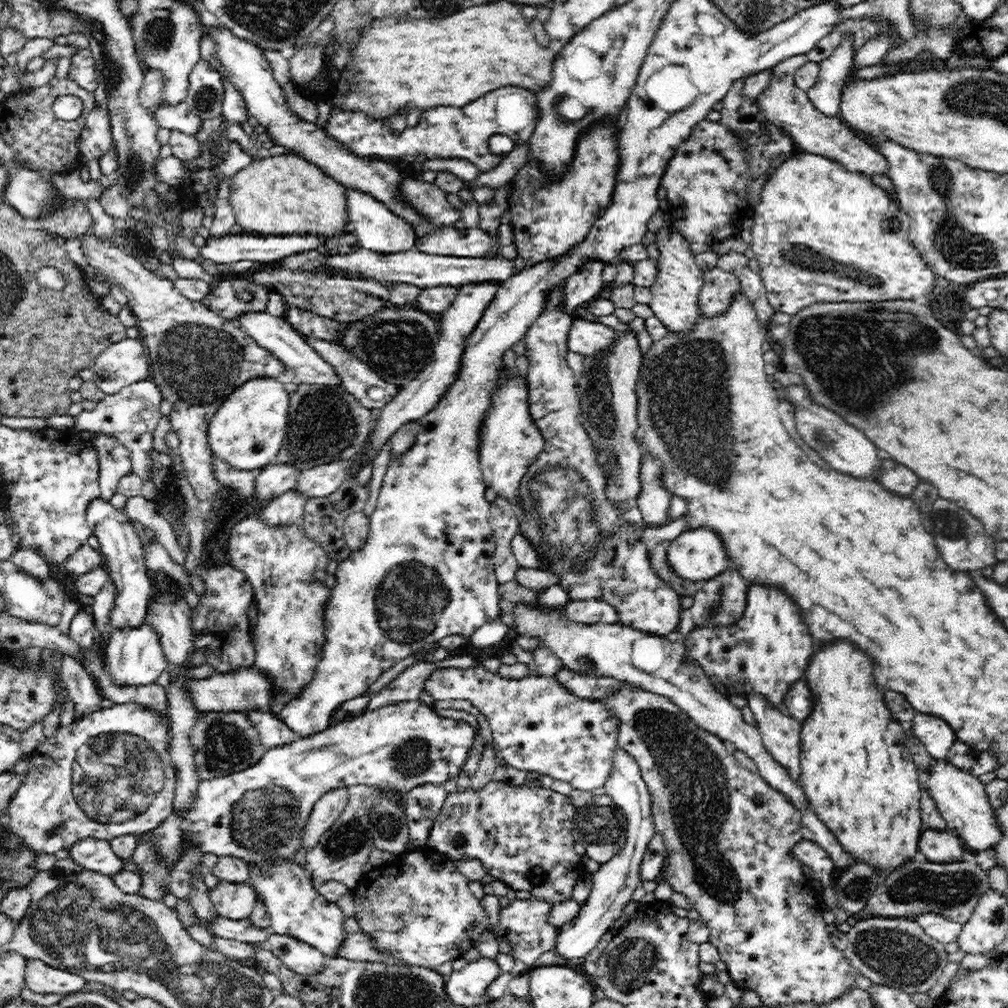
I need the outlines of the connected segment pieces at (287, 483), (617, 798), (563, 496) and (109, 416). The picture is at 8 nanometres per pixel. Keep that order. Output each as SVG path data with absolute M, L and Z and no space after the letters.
M280 463L269 464L262 470L256 471L256 480L254 484L256 488L254 488L254 495L250 497L255 496L255 500L258 500L257 502L262 502L262 500L273 499L280 493L284 494L284 492L288 492L288 490L292 490L296 487L299 474L300 471L295 470L294 467Z
M618 748L612 754L613 770L604 783L606 795L612 798L615 807L620 808L627 818L626 842L623 849L614 855L609 862L601 864L600 869L592 875L592 888L585 903L580 904L578 916L559 928L554 944L554 951L566 960L584 958L592 950L600 937L611 931L614 921L622 916L622 910L632 902L634 890L640 886L640 868L649 842L656 833L652 815L650 792L638 762L626 750Z
M566 282L548 290L546 310L523 338L529 364L529 411L545 443L522 482L531 516L521 522L521 533L535 539L546 572L558 574L557 584L568 592L570 601L603 600L616 609L623 625L670 636L680 627L680 595L652 569L650 552L640 542L642 531L630 525L624 505L606 499L604 469L596 461L596 447L578 418L577 377L566 360L567 338L577 316L565 308L566 291Z
M151 378L144 383L136 383L133 386L124 388L117 395L106 395L104 400L98 402L91 411L83 410L74 417L74 430L88 430L93 433L110 435L111 438L118 440L131 452L131 465L133 471L142 477L143 487L142 496L147 500L154 501L159 496L160 491L156 489L152 477L150 477L150 452L152 447L152 433L156 430L161 413L162 394L159 387Z

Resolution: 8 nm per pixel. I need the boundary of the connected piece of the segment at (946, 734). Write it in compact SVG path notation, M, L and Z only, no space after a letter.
M916 713L911 720L911 728L914 737L922 742L934 760L946 758L952 744L957 742L957 734L950 725L934 715Z

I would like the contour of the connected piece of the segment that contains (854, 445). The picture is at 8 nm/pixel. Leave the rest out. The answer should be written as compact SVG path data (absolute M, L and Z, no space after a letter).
M790 386L785 390L786 399L795 407L798 434L814 452L818 453L818 456L826 461L826 464L840 473L877 480L875 472L879 460L882 459L878 446L875 446L861 430L850 426L841 416L814 402L814 398L810 397L810 390L805 386Z

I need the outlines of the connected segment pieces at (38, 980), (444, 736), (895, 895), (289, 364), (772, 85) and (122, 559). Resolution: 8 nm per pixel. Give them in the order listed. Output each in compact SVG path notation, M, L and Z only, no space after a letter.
M38 959L25 960L26 988L38 994L68 996L85 986L85 977Z
M418 699L352 715L321 734L308 739L299 737L292 744L267 750L264 757L251 768L231 776L198 782L194 802L182 812L172 812L147 834L147 850L153 858L158 859L158 863L164 865L168 875L177 870L188 850L219 857L235 856L247 864L260 864L264 859L276 862L278 857L295 860L296 852L303 847L300 840L302 828L306 826L316 802L326 792L352 785L372 785L401 796L421 784L442 785L448 780L457 781L472 750L475 736L476 732L468 722L442 717L434 711L434 705L422 704Z
M918 854L896 873L883 877L866 906L854 914L854 917L857 920L870 917L913 918L934 913L964 924L970 920L982 894L990 887L989 883L987 872L971 856L964 862L936 864L929 862L923 854Z
M258 312L257 314L246 314L236 323L239 328L249 334L257 341L262 348L269 350L274 356L284 363L285 370L294 373L293 381L300 384L318 384L322 386L341 386L340 377L335 372L335 368L328 364L318 353L303 339L301 334L294 331L290 324L283 318L272 316L268 312Z
M802 54L783 60L771 69L770 81L766 88L764 88L755 98L755 104L757 104L759 114L762 114L767 122L780 127L788 136L790 136L795 142L795 145L805 150L806 153L814 153L818 156L829 157L830 160L837 161L844 168L849 169L850 172L858 170L861 174L884 174L884 172L888 170L888 176L890 176L889 161L886 160L885 156L882 156L880 151L876 152L870 144L866 144L862 138L858 138L854 130L850 129L840 116L829 116L818 109L816 105L813 104L812 99L810 99L808 92L802 91L802 89L796 87L796 84L794 83L794 74L796 74L796 70L798 70L800 66L804 66L808 61L807 54Z
M100 498L88 506L88 523L93 538L98 540L98 551L103 556L103 566L109 572L116 587L116 600L110 612L113 629L137 627L146 623L150 595L153 594L153 579L144 563L144 547L126 513Z

